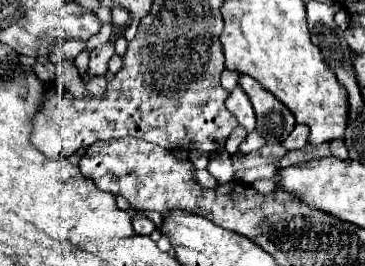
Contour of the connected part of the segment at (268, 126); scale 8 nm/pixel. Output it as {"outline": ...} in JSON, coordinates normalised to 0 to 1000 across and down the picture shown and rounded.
{"outline":[[[658,286],[652,323],[679,353],[696,421],[701,421],[701,489],[740,534],[773,534],[805,489],[805,429],[762,383],[756,361],[740,361],[690,286]]]}

